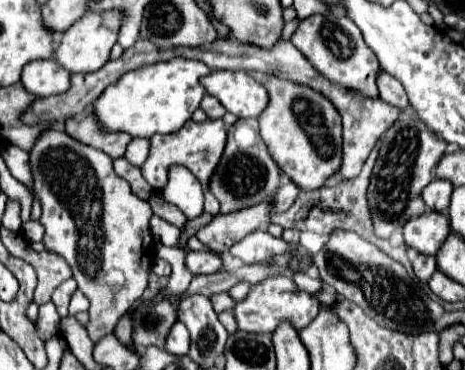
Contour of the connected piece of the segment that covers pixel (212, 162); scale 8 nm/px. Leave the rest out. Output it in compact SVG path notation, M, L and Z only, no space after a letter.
M189 120L181 130L173 132L173 134L151 136L151 152L149 152L149 158L145 160L145 164L141 166L141 172L143 172L145 180L153 186L153 190L163 190L167 186L167 178L169 178L167 174L169 174L171 166L179 164L179 166L189 168L203 186L203 194L205 194L203 210L209 214L217 214L219 202L215 200L215 196L211 196L211 192L207 192L207 176L211 176L211 172L215 170L215 166L221 158L221 152L225 148L225 140L227 140L227 130L225 130L223 120L205 120L201 124Z

